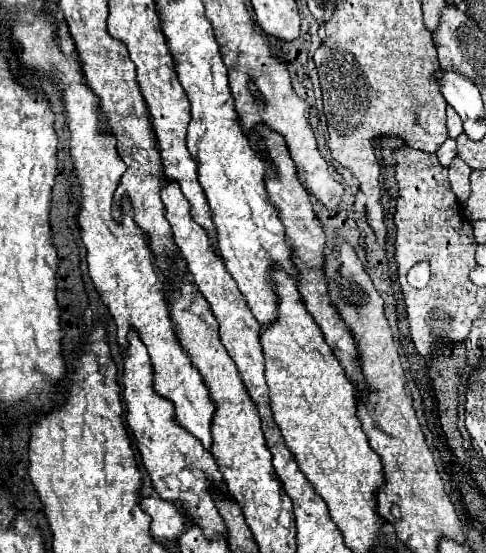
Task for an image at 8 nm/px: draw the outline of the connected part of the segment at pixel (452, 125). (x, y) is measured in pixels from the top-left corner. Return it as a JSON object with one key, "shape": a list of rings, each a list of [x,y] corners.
{"shape":[[[452,107],[446,109],[446,115],[448,115],[448,135],[454,139],[463,132],[462,121]]]}

